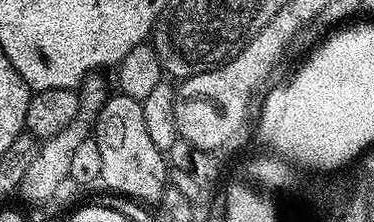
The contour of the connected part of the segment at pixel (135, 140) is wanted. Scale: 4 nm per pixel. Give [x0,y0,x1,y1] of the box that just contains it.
[93,93,169,204]

